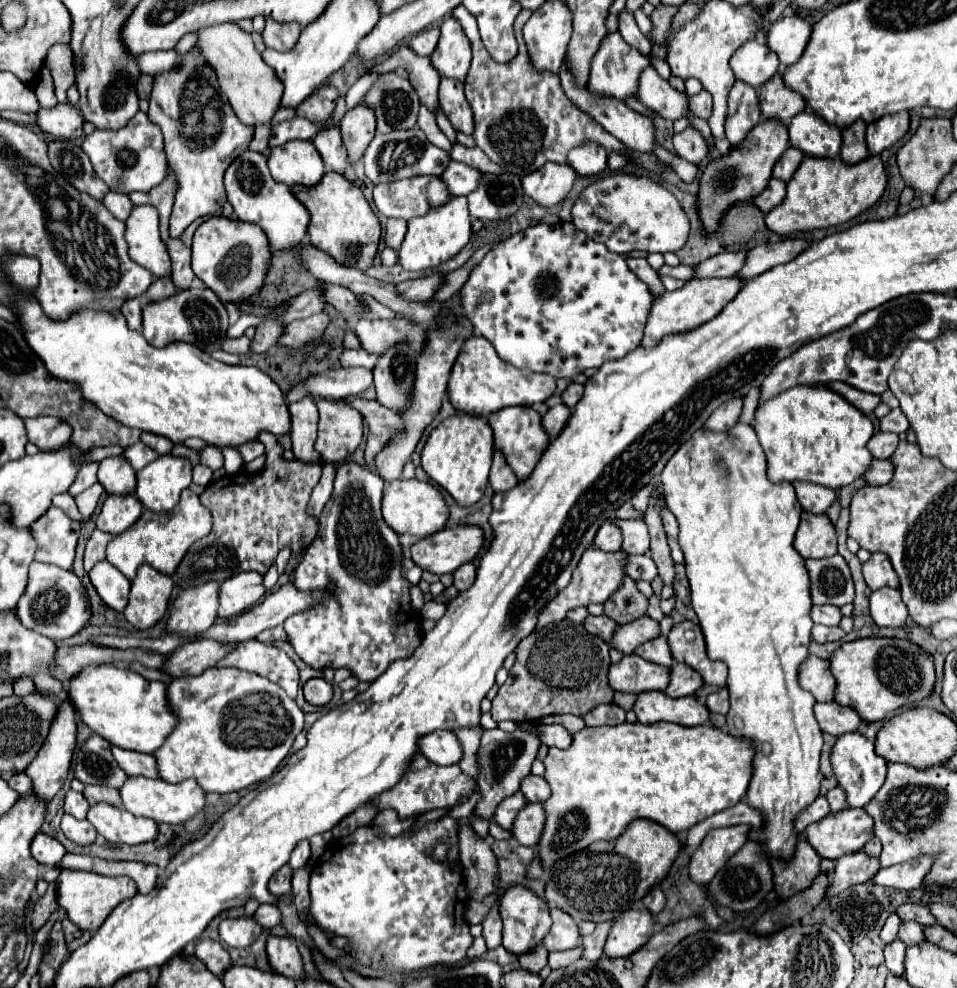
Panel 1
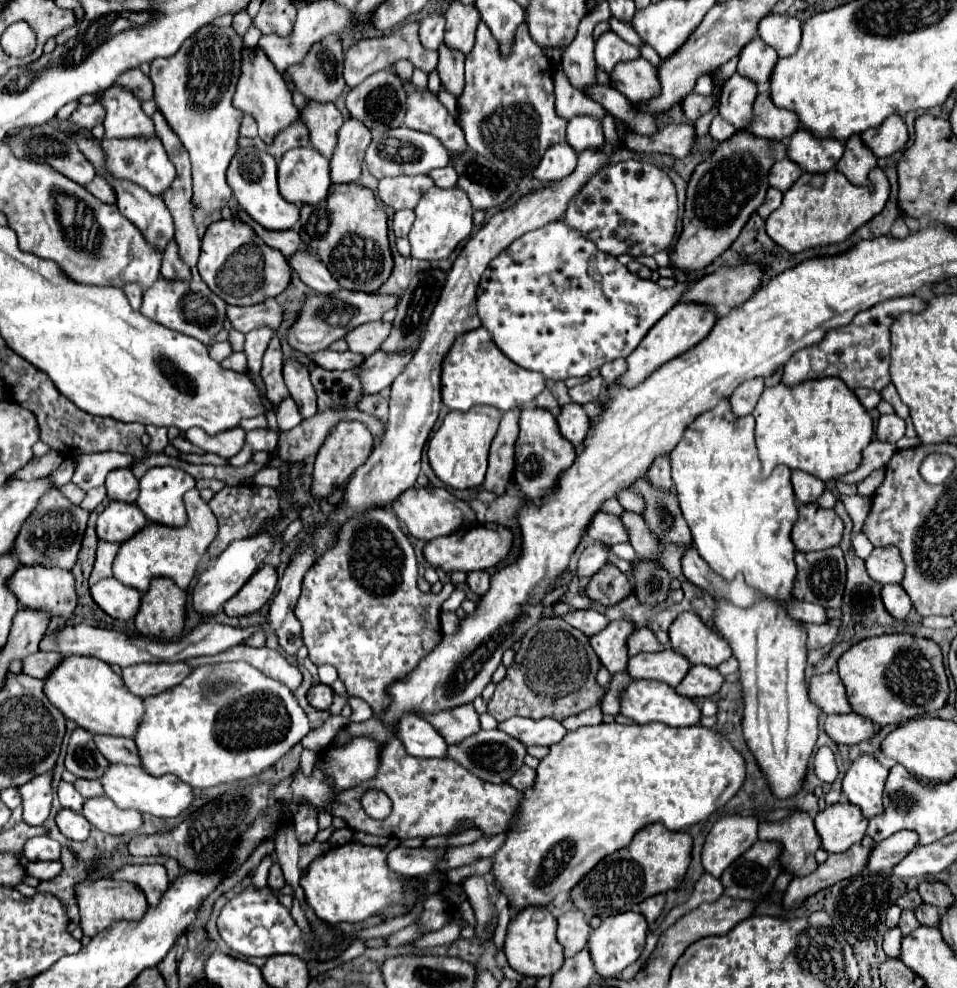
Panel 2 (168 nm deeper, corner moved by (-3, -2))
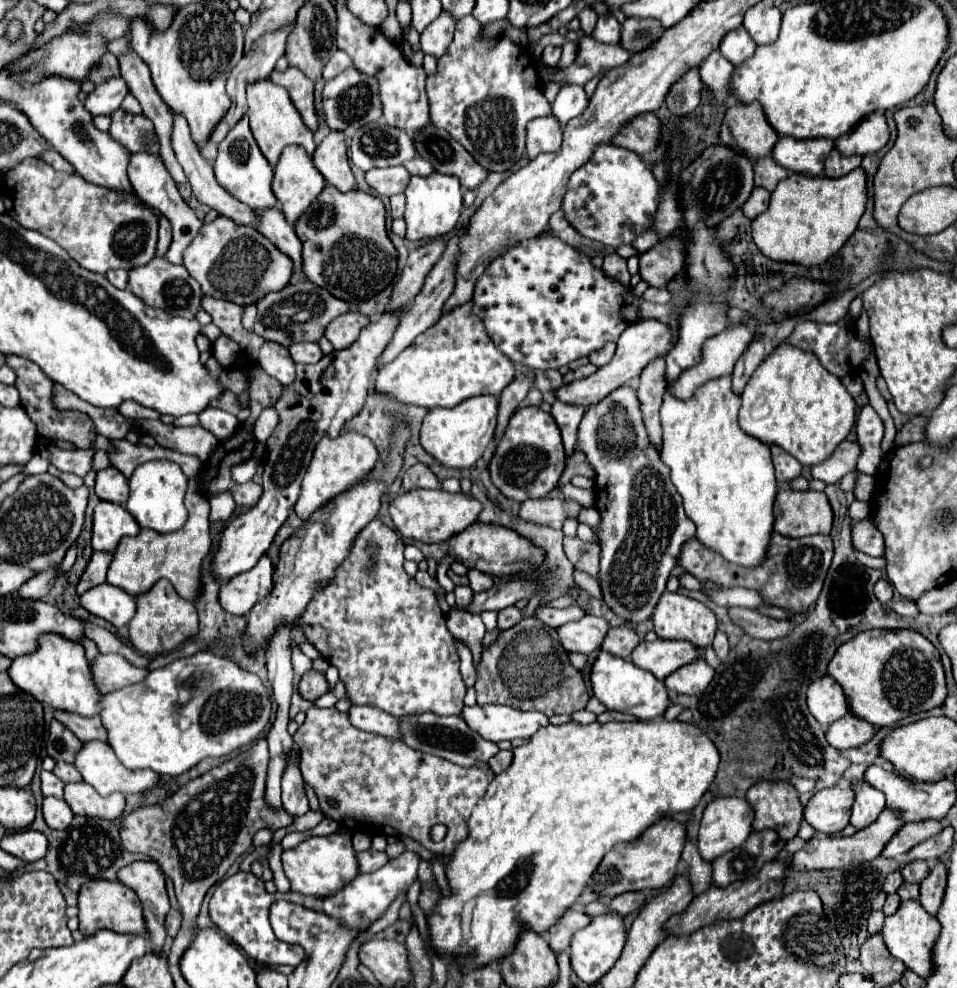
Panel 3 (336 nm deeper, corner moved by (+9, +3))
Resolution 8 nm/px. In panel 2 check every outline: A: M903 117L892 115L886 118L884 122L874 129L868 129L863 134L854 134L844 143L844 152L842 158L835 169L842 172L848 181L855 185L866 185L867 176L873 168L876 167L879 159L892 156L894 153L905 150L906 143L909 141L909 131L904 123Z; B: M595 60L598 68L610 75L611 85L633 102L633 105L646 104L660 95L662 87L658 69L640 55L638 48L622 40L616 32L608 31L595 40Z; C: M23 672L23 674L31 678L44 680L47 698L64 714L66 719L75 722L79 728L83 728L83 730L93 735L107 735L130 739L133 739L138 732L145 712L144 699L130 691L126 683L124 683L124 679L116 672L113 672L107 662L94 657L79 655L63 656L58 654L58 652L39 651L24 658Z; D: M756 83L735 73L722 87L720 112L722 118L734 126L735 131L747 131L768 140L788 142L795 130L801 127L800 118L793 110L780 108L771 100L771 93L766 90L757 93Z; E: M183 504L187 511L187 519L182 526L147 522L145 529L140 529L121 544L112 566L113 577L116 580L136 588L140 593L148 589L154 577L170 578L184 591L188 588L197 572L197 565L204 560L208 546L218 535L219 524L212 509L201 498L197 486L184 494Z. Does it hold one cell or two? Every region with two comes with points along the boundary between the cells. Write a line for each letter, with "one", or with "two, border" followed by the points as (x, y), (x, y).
A: two, border (861, 135), (863, 143), (878, 159)
B: two, border (640, 56), (632, 60), (622, 61), (609, 74)
C: two, border (65, 656), (45, 678), (45, 681)
D: two, border (757, 93), (752, 106), (751, 122), (746, 128), (747, 130)
E: one

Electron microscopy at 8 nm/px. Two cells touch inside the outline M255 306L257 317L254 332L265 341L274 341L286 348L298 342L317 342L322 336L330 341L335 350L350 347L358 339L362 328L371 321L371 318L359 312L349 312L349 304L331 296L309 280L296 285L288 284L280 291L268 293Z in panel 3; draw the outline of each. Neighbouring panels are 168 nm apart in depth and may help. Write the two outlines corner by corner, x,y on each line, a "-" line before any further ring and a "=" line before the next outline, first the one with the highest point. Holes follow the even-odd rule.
306,280
291,285
280,291
268,293
264,298
255,303
257,317
255,318
255,330
265,341
274,341
289,347
298,342
317,342
323,335
330,321
338,315
349,312
349,304
338,300
326,290
318,288
=
346,312
338,315
328,323
324,337
330,341
335,350
350,347
358,339
360,331
370,324
371,318
364,317
359,312

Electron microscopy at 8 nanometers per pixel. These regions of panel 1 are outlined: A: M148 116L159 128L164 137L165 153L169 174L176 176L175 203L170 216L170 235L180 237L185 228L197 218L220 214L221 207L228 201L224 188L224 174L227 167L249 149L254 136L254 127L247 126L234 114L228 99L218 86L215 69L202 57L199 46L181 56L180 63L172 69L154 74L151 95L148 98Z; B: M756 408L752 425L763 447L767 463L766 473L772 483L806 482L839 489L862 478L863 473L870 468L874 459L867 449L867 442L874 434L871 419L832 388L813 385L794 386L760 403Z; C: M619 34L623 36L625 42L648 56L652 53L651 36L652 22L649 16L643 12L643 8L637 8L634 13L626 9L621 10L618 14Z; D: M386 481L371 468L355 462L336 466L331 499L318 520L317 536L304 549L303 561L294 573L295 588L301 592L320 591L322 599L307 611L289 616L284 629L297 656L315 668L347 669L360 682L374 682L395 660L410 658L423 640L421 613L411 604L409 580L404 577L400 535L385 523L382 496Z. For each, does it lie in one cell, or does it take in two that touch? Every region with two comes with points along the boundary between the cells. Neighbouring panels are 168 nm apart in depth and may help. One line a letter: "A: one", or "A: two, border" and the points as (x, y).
A: one
B: one
C: two, border (633, 13), (632, 16), (636, 26), (648, 38)
D: one

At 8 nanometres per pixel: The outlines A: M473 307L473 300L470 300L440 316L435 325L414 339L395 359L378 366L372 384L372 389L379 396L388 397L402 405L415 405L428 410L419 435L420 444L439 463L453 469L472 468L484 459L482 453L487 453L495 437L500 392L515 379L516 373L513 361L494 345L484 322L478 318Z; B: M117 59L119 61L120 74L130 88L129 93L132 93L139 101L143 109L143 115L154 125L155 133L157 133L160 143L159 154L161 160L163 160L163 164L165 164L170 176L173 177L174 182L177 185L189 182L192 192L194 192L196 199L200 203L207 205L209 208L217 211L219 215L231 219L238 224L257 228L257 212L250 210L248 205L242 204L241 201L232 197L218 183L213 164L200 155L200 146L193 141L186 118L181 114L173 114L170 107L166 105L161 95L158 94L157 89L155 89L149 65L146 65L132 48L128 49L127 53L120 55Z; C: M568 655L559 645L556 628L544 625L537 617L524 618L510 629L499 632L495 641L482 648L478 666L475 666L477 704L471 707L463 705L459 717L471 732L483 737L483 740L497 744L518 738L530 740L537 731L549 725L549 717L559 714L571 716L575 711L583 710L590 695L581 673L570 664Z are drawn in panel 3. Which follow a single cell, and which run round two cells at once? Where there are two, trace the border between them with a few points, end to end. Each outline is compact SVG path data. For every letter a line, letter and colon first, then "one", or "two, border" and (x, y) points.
A: two, border (498, 396), (482, 394), (465, 399), (455, 407), (435, 407), (428, 410)
B: two, border (173, 114), (169, 135), (170, 148), (187, 181)
C: two, border (476, 704), (506, 704), (519, 710), (539, 711), (548, 718)

